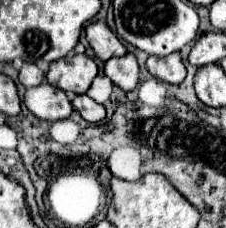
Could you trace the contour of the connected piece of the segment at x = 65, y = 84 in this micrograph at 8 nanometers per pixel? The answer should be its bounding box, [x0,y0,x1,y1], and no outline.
[46,53,98,95]

